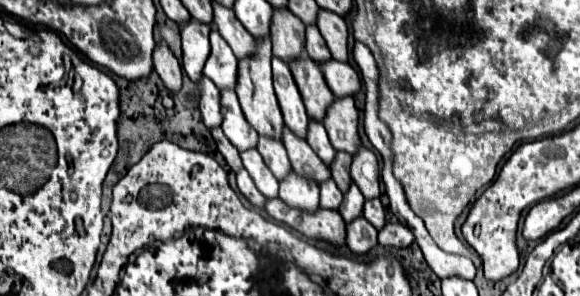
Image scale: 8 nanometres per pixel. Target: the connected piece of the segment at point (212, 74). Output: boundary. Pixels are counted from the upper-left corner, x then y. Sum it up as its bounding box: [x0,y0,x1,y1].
[204,30,238,88]

